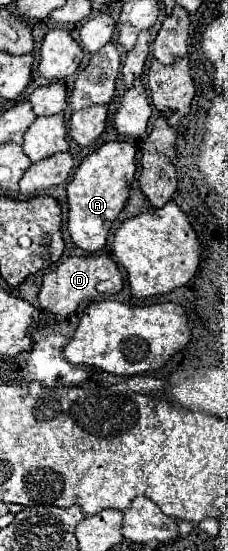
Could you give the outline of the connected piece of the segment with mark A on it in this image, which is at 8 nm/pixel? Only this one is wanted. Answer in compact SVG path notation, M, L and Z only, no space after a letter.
M112 141L112 143L104 143L98 151L90 153L80 167L74 173L74 179L70 181L70 185L66 187L68 193L68 231L70 237L74 241L76 247L88 251L88 253L96 253L106 245L106 237L108 231L112 227L112 223L116 221L116 217L120 215L120 211L126 205L128 199L128 191L130 191L130 183L134 179L134 171L136 171L136 147L126 143L126 141Z

